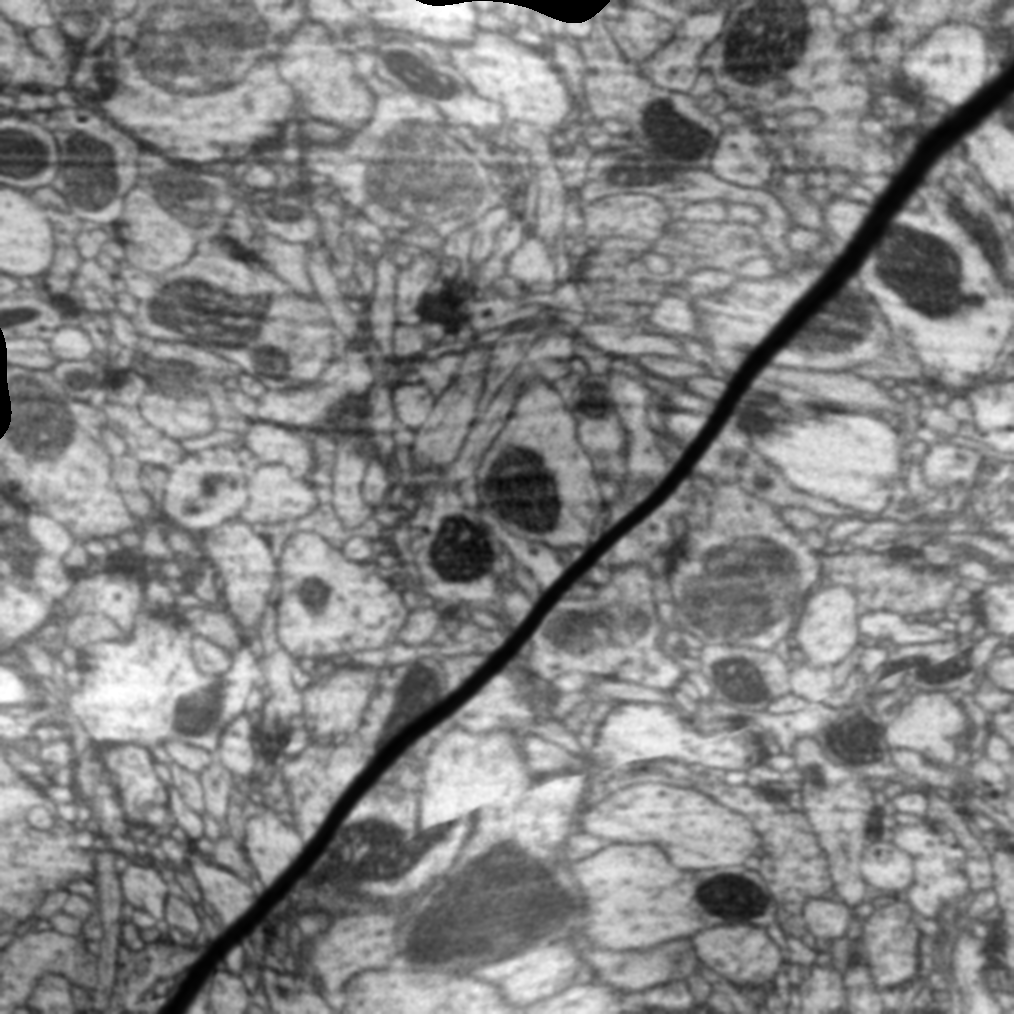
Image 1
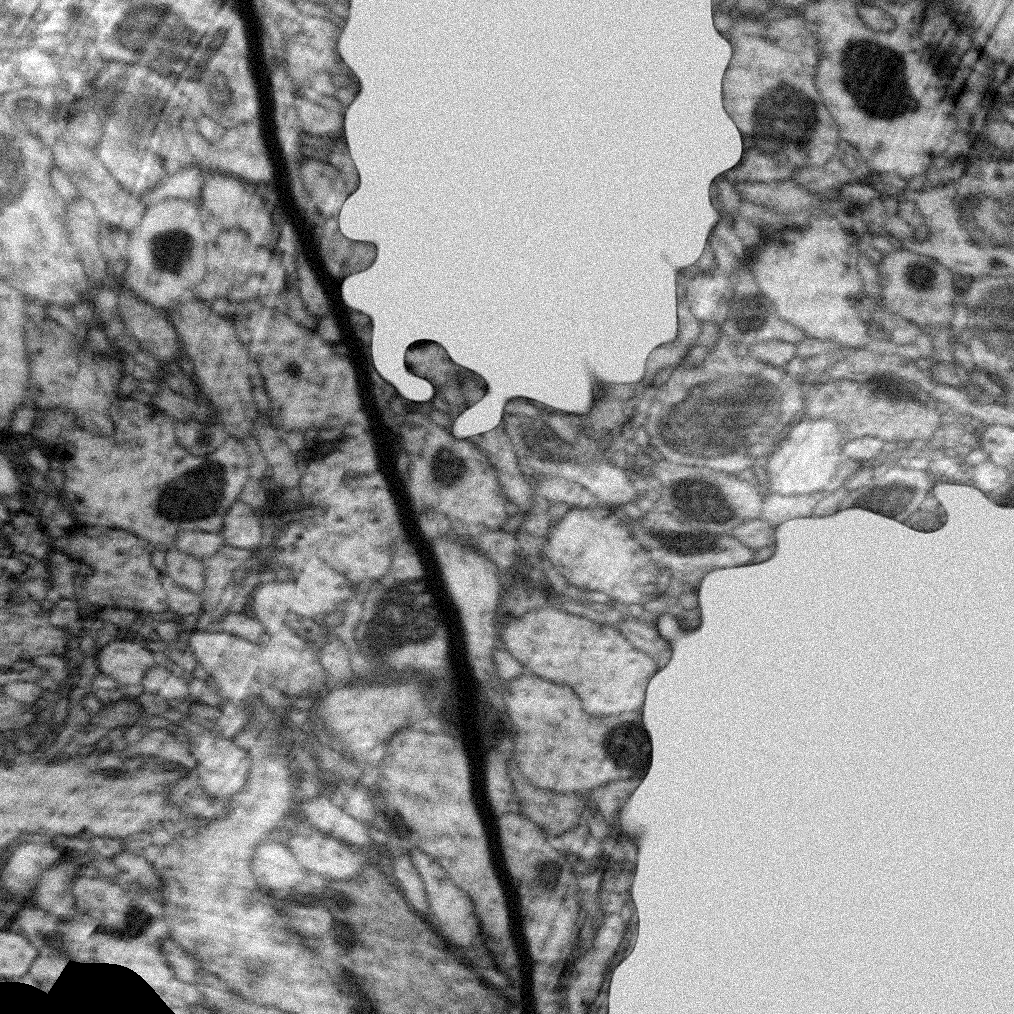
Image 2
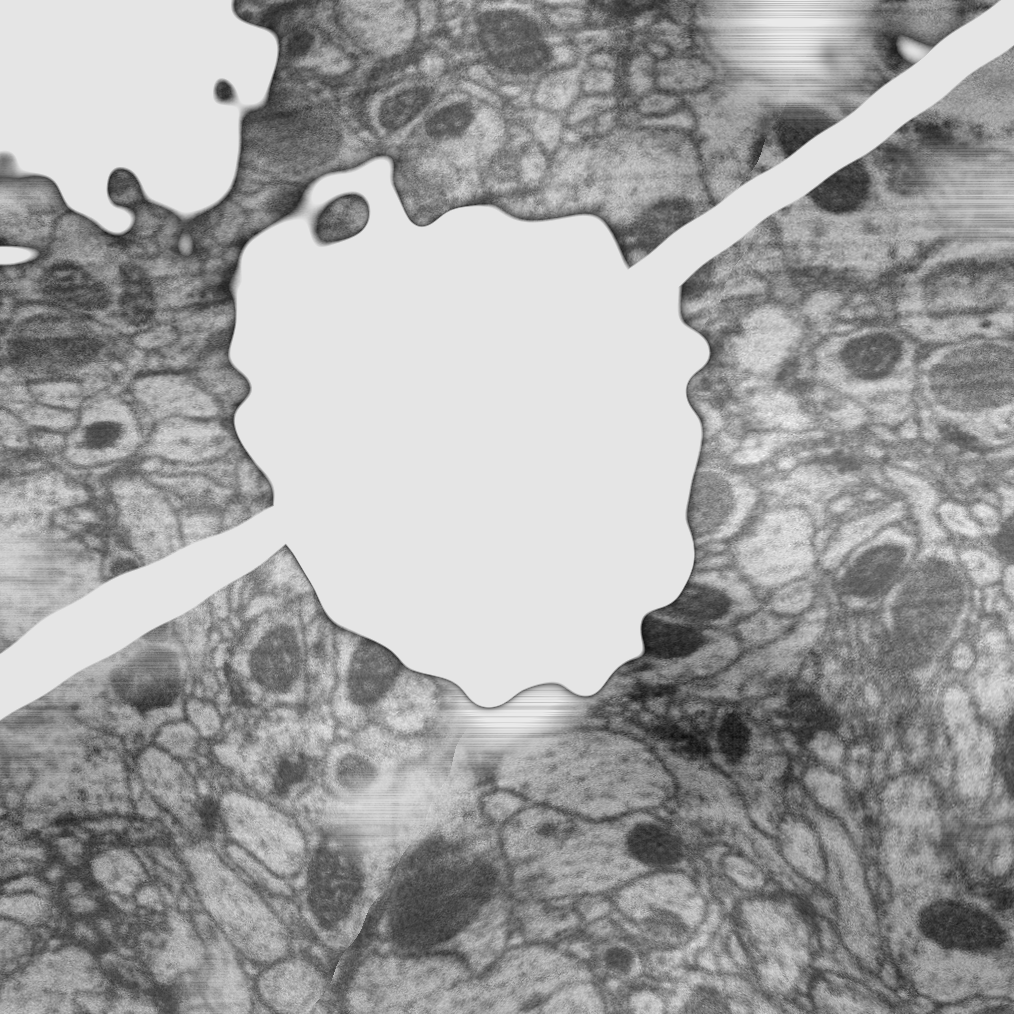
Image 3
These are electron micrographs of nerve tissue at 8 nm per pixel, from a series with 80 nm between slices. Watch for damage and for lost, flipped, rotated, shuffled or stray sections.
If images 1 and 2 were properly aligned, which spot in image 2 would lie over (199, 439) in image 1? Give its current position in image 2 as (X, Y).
(155, 192)

